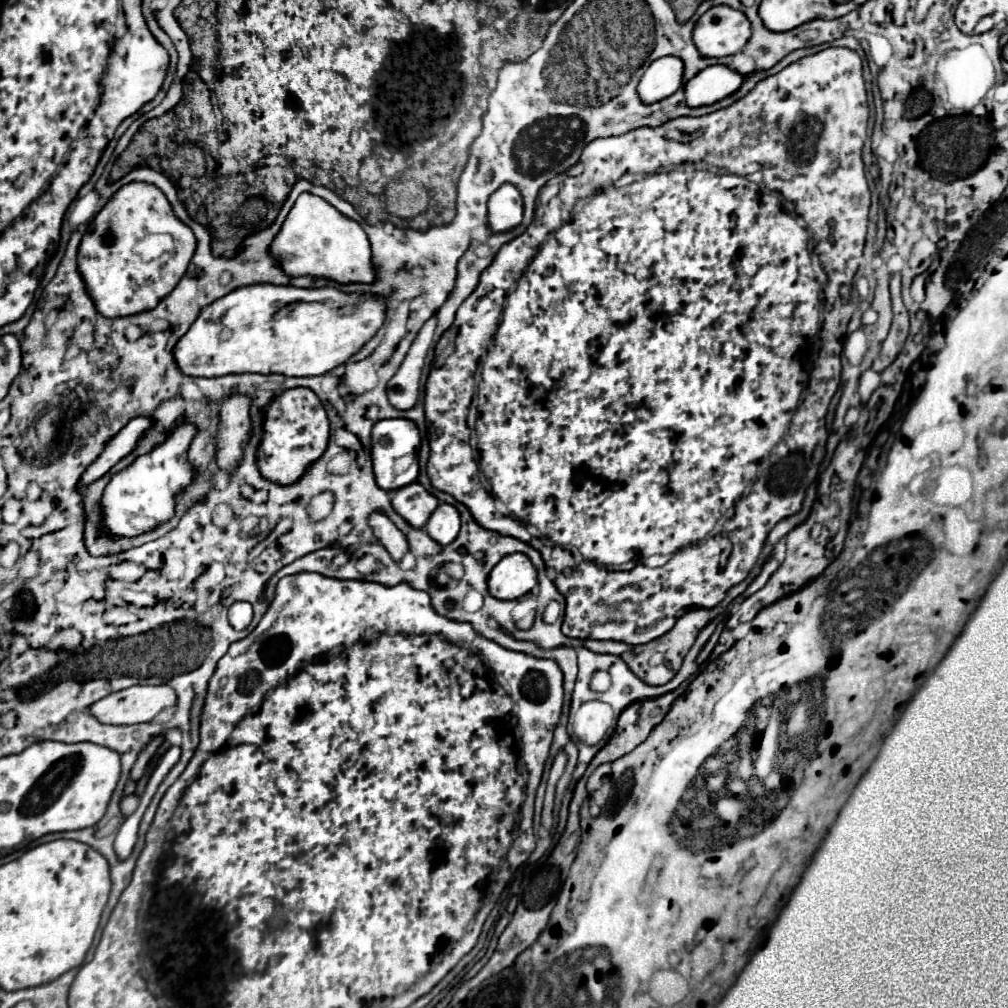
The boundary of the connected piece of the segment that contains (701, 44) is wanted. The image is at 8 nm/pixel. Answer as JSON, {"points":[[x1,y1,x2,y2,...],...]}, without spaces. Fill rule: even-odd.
{"points":[[713,6,695,24,693,42,701,56,721,58,743,50,751,38,751,24,741,10]]}

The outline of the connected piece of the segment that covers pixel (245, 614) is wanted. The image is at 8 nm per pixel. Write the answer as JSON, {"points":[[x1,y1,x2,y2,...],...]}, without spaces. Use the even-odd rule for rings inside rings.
{"points":[[233,602,229,606,229,622,235,630,243,630,253,620,253,608,249,602]]}

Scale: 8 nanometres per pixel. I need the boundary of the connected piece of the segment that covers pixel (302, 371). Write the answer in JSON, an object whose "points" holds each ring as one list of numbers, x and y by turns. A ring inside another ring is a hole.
{"points":[[253,284,253,286,243,286,233,290,231,294,215,300,213,304,205,306,201,310,201,314,197,316,197,320,193,322,193,326,189,328,189,332,177,342,175,346,175,358,179,362,179,368,189,374,189,376,227,376,227,374,247,374,247,372,257,372,257,374,283,374,283,376,321,376,331,372,335,366,341,366,343,362,347,362,367,340,371,340,375,336,375,332,381,328,385,320,385,304,381,298,375,296,367,296,365,300,357,294,343,294,331,286,323,286,323,288,295,288,295,286,275,286,275,284],[343,306,351,306,353,310,349,314,339,314,339,308]]}

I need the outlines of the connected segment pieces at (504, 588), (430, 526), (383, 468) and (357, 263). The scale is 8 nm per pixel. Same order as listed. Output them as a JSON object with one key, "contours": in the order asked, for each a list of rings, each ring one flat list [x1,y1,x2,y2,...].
{"contours":[[[521,554,505,556,489,574,489,592,499,600,519,600,537,586,537,570]],[[439,504,437,510,431,514,431,518,427,520,427,524,423,526,423,530,439,544,451,544,457,534,459,534,459,526,461,526,461,518,455,506,451,504]],[[391,418,391,420,379,420,375,426,373,426,373,436,371,436,371,460,373,460,373,470,375,470,375,480,377,484,391,492,391,490,397,490,401,486,407,486,411,482,417,480,417,474,419,474,419,465,417,462,413,462,405,472,397,474,395,472,395,462,407,454,417,454,419,450,419,444,421,444,421,436,419,436,419,430,415,426,415,422,411,420,405,420,405,418]],[[301,194,297,198,281,232,271,244,271,252,279,258,289,276,327,278,339,284,373,284,377,278,371,244,363,226,313,194]]]}

